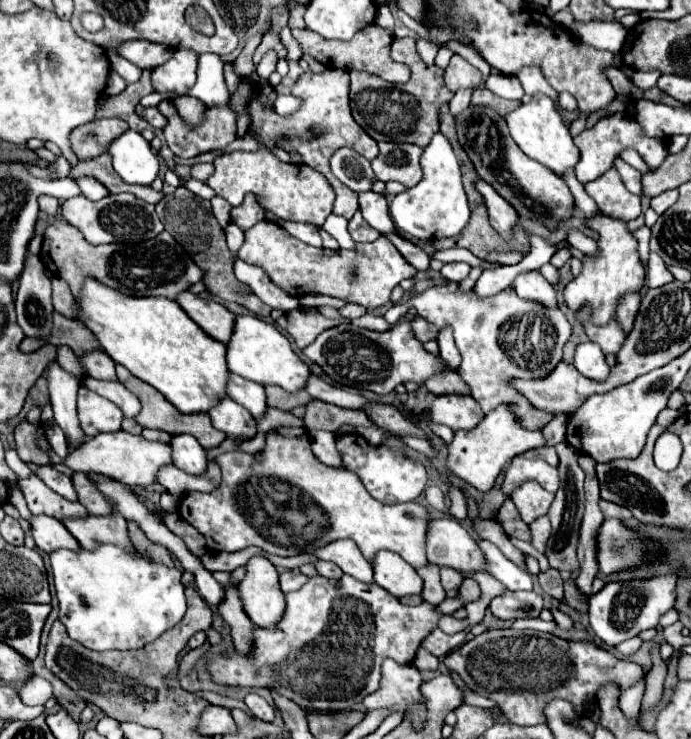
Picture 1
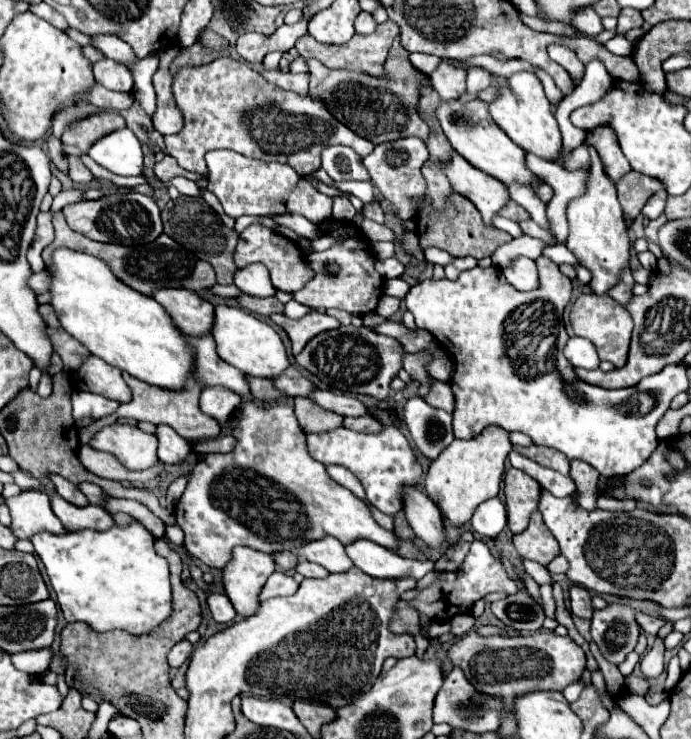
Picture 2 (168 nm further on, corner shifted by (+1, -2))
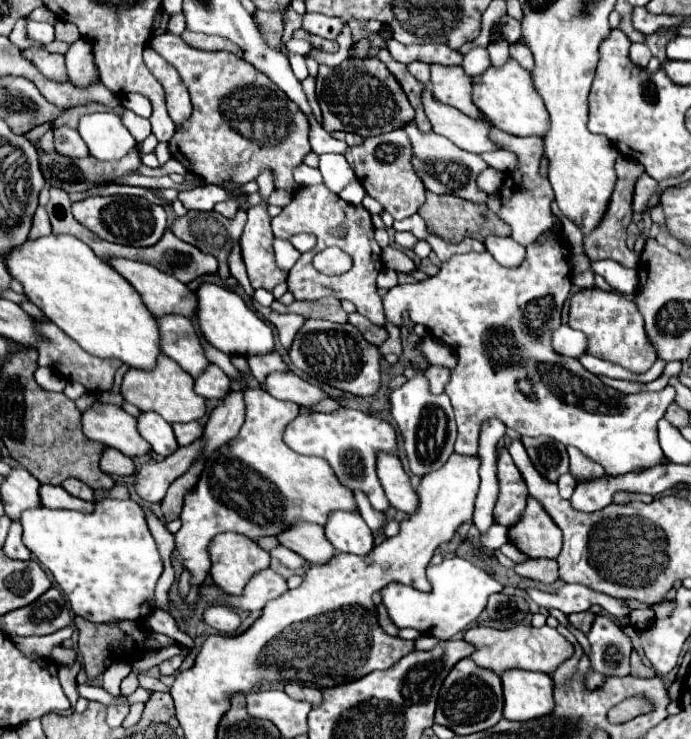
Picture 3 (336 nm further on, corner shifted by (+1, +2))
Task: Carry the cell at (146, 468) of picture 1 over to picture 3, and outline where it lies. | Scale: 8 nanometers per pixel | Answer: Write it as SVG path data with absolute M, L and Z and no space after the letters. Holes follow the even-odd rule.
M96 403L92 409L82 413L82 429L88 439L114 447L130 459L148 455L152 451L152 447L146 445L138 433L136 417L128 415L116 405Z

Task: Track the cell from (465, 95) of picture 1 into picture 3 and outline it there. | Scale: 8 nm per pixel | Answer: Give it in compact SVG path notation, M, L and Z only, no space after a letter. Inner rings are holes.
M472 49L464 55L464 61L462 61L462 69L466 71L468 77L478 77L482 75L482 71L486 71L490 67L490 59L488 59L488 51L486 49Z

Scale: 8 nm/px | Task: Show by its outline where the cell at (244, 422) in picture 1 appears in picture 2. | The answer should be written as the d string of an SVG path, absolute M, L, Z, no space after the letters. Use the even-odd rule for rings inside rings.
M204 387L200 393L200 409L214 417L218 423L230 419L230 415L240 407L240 395L226 387Z

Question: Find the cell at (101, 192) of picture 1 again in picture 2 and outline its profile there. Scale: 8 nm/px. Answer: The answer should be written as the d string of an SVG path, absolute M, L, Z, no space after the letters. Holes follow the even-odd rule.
M68 155L68 175L78 185L90 185L94 181L92 173L86 169L86 165L76 155Z

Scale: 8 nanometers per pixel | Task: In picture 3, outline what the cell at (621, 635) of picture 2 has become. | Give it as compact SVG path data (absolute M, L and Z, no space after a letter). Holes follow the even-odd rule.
M598 615L590 633L588 641L592 647L590 661L594 673L586 677L586 685L596 689L602 685L604 677L608 675L628 675L630 673L630 651L632 639L626 635L624 627L614 623L608 615Z

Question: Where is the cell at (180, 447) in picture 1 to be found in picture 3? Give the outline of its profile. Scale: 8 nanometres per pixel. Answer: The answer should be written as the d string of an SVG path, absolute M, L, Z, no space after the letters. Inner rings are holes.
M154 411L142 413L138 417L138 431L152 445L152 449L162 457L168 457L178 449L178 441L176 441L176 435L172 431L172 425L166 423Z

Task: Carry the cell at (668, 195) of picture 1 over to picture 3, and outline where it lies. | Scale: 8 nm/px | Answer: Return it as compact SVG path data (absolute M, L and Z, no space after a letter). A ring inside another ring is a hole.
M642 175L638 179L636 189L634 189L634 211L636 213L646 211L646 205L650 201L650 197L656 193L656 187L658 187L658 181L654 181L650 175Z

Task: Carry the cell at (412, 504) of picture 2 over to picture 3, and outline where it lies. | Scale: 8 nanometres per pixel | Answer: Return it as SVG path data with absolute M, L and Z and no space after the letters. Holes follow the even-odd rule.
M378 455L378 479L386 491L392 507L406 515L414 515L418 509L418 493L410 483L410 475L404 471L402 461L396 455Z

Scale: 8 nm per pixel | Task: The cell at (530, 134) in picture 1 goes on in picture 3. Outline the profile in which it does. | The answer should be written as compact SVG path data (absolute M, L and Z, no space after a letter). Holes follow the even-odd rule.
M510 59L504 67L490 67L490 71L484 71L482 75L474 77L474 91L472 99L482 115L486 115L494 127L512 133L512 135L538 135L542 137L546 127L550 127L550 119L546 115L546 105L542 103L542 97L538 91L534 91L534 81L530 79L530 73L522 69L514 59Z

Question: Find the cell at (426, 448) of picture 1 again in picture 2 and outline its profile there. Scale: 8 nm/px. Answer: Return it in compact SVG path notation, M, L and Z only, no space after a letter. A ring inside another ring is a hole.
M362 415L362 417L344 417L344 427L350 427L354 431L378 431L378 427L382 425L370 415Z

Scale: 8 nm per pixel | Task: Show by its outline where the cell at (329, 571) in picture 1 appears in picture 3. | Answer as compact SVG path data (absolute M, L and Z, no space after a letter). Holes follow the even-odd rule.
M282 545L276 547L274 551L270 551L270 555L276 557L276 559L280 559L288 569L300 569L300 567L306 565L306 559L304 557L300 557L298 553L294 553L294 551L290 551L290 549L282 547Z

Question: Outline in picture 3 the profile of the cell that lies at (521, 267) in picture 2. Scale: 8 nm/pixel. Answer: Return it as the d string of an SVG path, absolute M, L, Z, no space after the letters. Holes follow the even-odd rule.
M488 237L486 239L486 249L492 253L492 257L504 265L504 267L518 267L522 259L526 257L526 249L518 245L512 237Z

